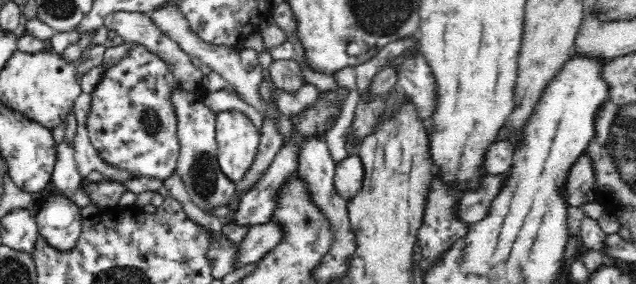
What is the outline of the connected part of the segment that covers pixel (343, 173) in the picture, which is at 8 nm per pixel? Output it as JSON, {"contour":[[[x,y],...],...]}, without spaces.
{"contour":[[[350,156],[336,164],[335,187],[341,197],[352,199],[363,188],[365,163],[361,156]]]}

